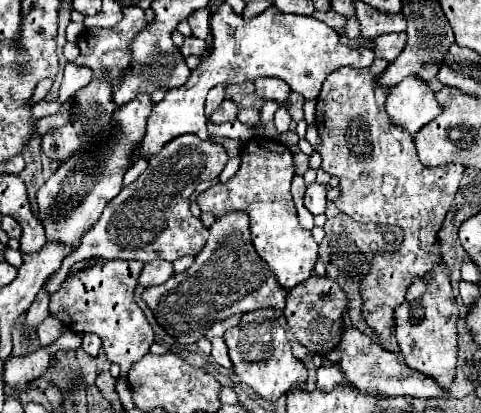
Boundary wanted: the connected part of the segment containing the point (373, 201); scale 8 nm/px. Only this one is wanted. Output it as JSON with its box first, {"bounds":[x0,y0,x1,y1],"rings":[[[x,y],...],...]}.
{"bounds":[316,58,464,340],"rings":[[[376,58],[374,64],[366,70],[356,68],[340,68],[332,72],[318,94],[316,106],[316,128],[320,136],[320,146],[316,152],[322,156],[322,170],[330,176],[338,176],[340,180],[340,196],[334,200],[336,208],[348,214],[358,222],[374,222],[374,224],[390,224],[400,226],[404,230],[404,248],[376,252],[372,258],[370,270],[360,280],[360,296],[362,296],[362,316],[366,324],[378,334],[380,340],[386,340],[394,330],[394,308],[404,302],[404,296],[414,278],[424,278],[436,264],[442,264],[442,250],[438,248],[438,232],[444,222],[444,216],[454,200],[458,184],[464,174],[464,166],[446,164],[440,168],[426,168],[420,164],[414,148],[414,140],[402,128],[396,128],[388,114],[384,112],[384,102],[388,90],[378,88],[376,78],[388,66],[386,60]]]}

